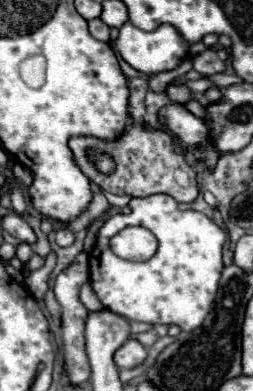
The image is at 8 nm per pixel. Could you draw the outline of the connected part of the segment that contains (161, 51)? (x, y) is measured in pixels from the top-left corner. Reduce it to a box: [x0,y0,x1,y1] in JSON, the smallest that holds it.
[113,22,189,76]

